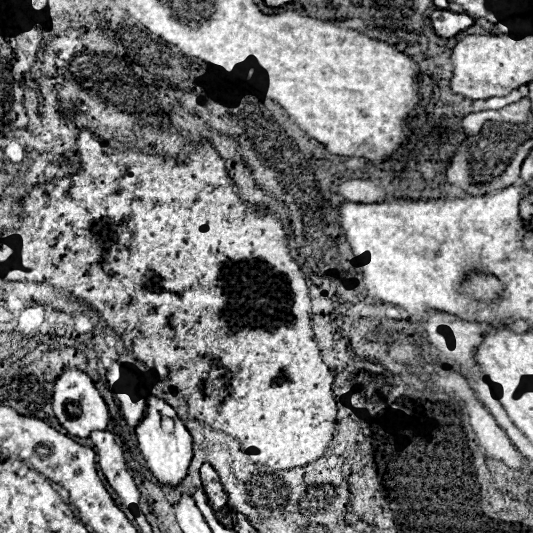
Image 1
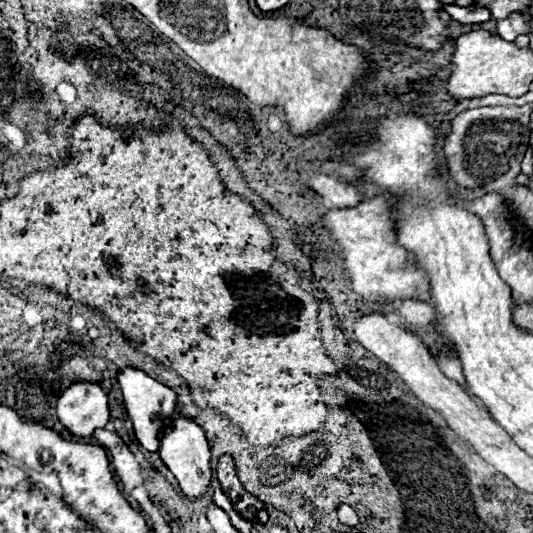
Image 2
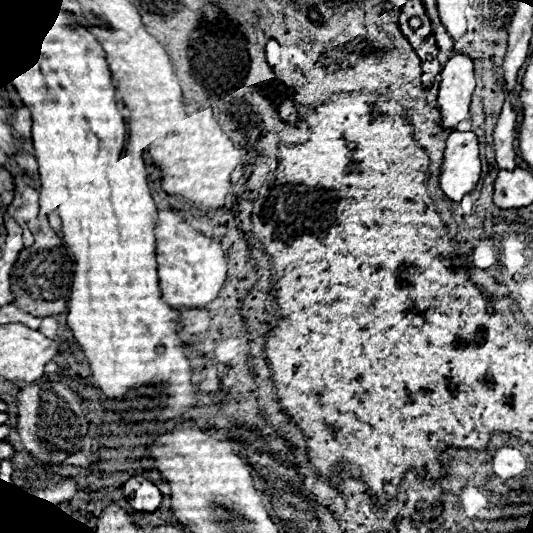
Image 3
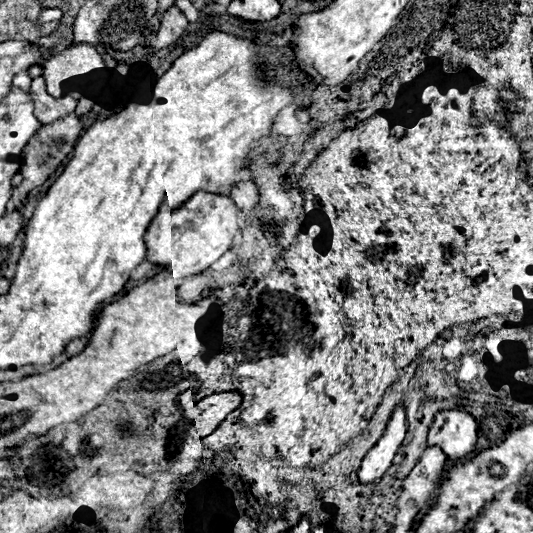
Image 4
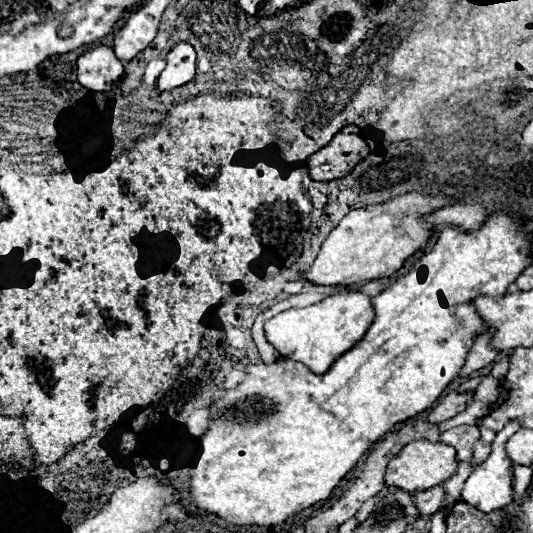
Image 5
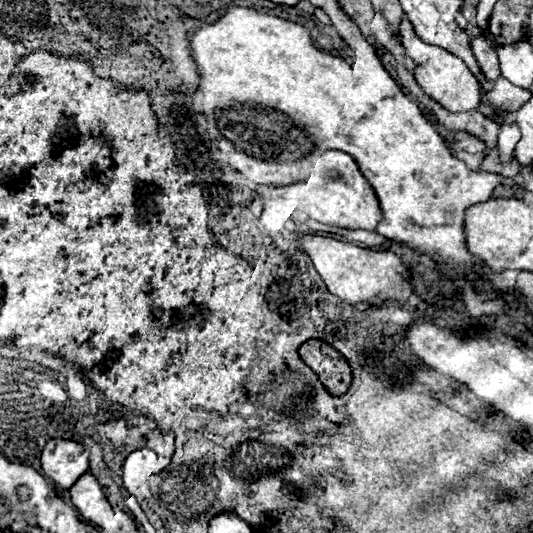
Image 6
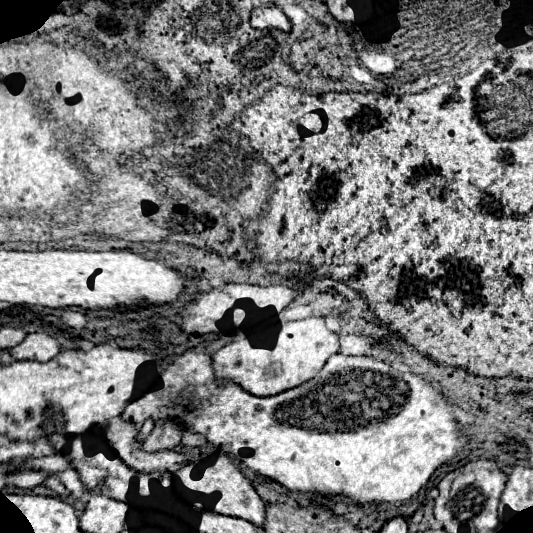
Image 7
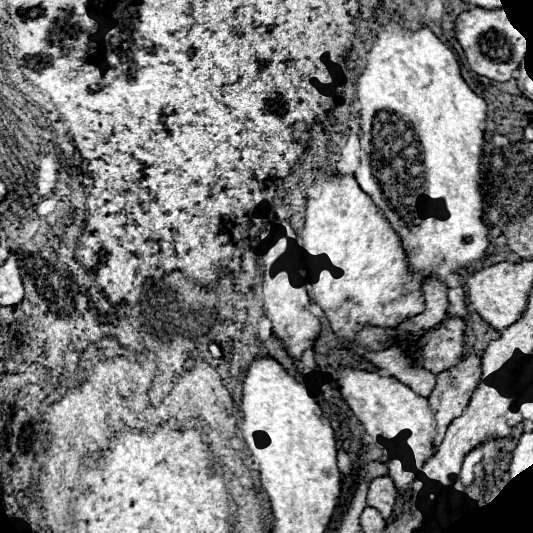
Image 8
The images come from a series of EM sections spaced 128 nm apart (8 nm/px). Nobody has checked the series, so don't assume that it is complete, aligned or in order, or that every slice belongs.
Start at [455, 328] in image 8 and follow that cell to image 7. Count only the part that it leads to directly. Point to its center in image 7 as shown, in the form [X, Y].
[167, 436]

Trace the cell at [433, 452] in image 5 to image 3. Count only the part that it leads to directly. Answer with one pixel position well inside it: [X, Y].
[15, 351]

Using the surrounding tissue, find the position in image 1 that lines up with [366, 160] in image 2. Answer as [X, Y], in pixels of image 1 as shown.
[370, 157]

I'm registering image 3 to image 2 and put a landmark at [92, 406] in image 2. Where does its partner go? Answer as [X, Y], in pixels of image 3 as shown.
[503, 193]

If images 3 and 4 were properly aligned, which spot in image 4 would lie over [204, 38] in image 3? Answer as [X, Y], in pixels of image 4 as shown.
[105, 445]

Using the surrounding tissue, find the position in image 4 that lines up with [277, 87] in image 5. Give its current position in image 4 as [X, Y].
[276, 463]

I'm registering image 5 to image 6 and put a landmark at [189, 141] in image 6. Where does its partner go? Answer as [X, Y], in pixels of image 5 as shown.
[175, 394]

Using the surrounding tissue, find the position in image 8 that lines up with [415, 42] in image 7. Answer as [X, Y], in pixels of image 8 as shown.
[23, 137]

